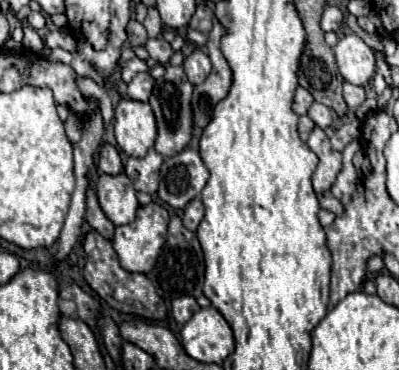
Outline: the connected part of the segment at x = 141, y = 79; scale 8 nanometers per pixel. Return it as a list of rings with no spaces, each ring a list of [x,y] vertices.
[[[140,72],[132,78],[132,82],[128,84],[128,96],[132,100],[140,100],[140,102],[148,102],[150,92],[154,88],[154,78],[150,76],[150,72]]]

